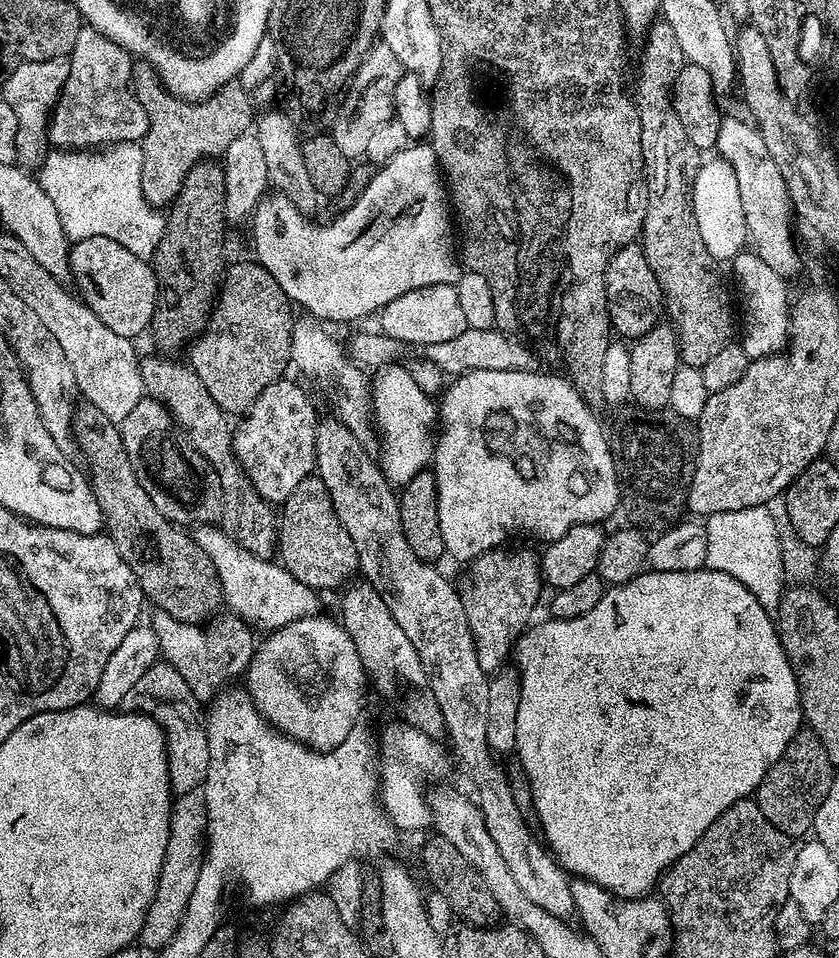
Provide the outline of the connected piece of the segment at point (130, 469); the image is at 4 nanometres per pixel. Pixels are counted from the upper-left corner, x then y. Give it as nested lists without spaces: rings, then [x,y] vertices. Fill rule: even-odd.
[[[81,403],[72,420],[72,434],[76,437],[77,449],[88,459],[87,471],[90,473],[92,493],[104,515],[106,535],[118,546],[118,554],[122,554],[122,562],[134,570],[141,590],[149,601],[156,603],[159,611],[178,618],[183,624],[204,624],[209,618],[215,617],[221,611],[224,591],[214,570],[214,562],[198,546],[195,535],[188,536],[179,524],[172,524],[165,516],[158,514],[158,506],[150,502],[150,494],[142,490],[142,482],[138,482],[138,474],[134,474],[134,466],[130,466],[130,454],[126,454],[126,446],[122,446],[119,427],[102,410],[93,404]]]

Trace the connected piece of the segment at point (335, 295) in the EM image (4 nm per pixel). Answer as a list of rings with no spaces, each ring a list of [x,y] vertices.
[[[412,142],[407,148],[401,148],[387,160],[384,165],[377,167],[372,176],[372,181],[364,188],[364,193],[353,199],[351,208],[343,209],[328,225],[311,224],[309,217],[300,212],[298,206],[290,198],[281,194],[265,194],[256,204],[250,217],[252,224],[252,248],[255,259],[262,265],[269,274],[282,286],[282,290],[292,301],[293,305],[300,304],[305,313],[309,316],[316,317],[320,322],[326,320],[337,320],[338,323],[344,324],[347,320],[360,320],[363,316],[379,313],[380,309],[386,307],[394,298],[402,298],[402,294],[410,294],[410,290],[418,290],[426,286],[438,286],[439,284],[451,284],[455,286],[460,281],[462,271],[461,261],[458,259],[458,248],[452,245],[452,232],[454,236],[454,224],[450,219],[450,204],[446,199],[446,188],[442,183],[442,173],[440,165],[436,162],[436,155],[432,149],[431,143]]]

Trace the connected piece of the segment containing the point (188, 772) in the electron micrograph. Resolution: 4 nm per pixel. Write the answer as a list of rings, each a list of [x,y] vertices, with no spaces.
[[[157,662],[146,670],[142,678],[122,698],[120,708],[125,712],[141,712],[144,716],[154,718],[160,729],[168,738],[168,773],[170,774],[170,786],[173,793],[179,794],[201,787],[206,778],[206,770],[210,770],[210,742],[208,741],[208,725],[206,712],[202,707],[202,701],[194,698],[194,690],[186,686],[186,678],[174,670],[167,662]]]

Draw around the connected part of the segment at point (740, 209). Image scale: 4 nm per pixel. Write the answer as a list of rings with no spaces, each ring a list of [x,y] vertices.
[[[715,158],[705,159],[700,165],[696,181],[692,205],[698,222],[698,234],[702,234],[702,242],[706,242],[706,250],[717,262],[731,262],[740,252],[745,251],[749,243],[746,226],[746,210],[742,204],[742,194],[738,192],[738,178],[727,160]]]

